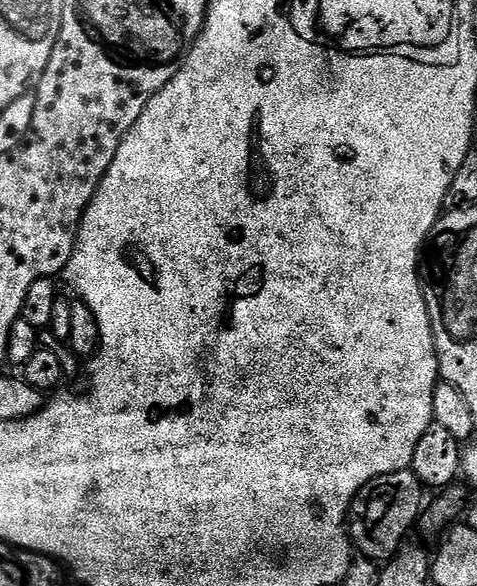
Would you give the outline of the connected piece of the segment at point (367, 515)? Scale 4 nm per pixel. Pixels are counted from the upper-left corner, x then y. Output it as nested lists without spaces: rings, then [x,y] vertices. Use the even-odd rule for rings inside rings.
[[[411,469],[387,473],[363,485],[347,512],[347,530],[354,548],[360,554],[362,551],[369,559],[392,559],[408,540],[405,538],[408,537],[409,530],[418,526],[426,502],[425,495],[426,488],[422,487],[419,477],[415,477]]]

